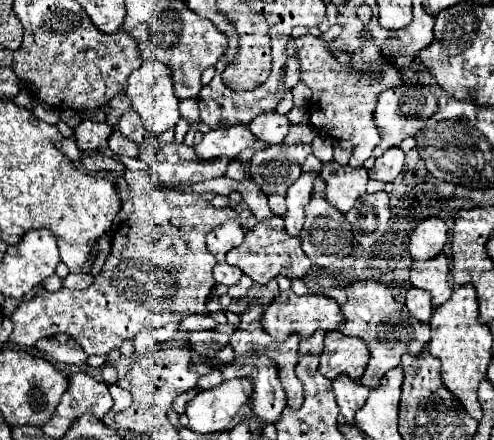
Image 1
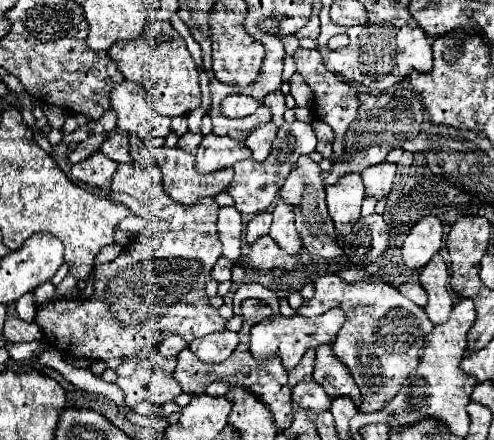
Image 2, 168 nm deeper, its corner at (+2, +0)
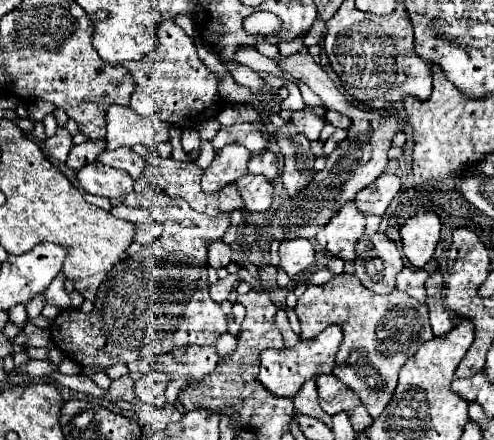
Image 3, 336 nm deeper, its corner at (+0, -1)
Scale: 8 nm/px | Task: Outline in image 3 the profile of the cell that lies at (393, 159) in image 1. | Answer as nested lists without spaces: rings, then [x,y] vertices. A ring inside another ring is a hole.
[[[384,173],[370,187],[362,189],[356,195],[356,207],[360,209],[360,213],[366,213],[366,215],[384,215],[386,207],[396,197],[400,187],[402,183],[396,175]]]

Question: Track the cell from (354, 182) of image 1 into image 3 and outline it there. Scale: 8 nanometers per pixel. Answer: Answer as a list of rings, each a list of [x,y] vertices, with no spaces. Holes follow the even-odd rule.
[[[350,201],[318,233],[316,241],[324,245],[334,257],[354,261],[356,243],[362,239],[362,235],[364,235],[364,215],[356,209],[356,203]]]

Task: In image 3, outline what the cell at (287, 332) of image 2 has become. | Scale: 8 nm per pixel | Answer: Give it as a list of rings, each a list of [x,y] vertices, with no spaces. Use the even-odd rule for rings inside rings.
[[[330,325],[316,339],[300,341],[294,349],[282,349],[282,351],[268,349],[260,355],[262,363],[260,363],[258,379],[274,397],[290,397],[292,399],[306,381],[310,381],[322,373],[332,373],[332,369],[336,365],[334,357],[338,353],[340,341],[342,341],[342,329],[338,325]]]

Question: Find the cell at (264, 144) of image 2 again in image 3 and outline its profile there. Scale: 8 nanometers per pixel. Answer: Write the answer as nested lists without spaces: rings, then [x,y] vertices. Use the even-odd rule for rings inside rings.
[[[264,151],[264,153],[258,153],[250,159],[248,163],[248,171],[252,175],[262,175],[266,177],[268,181],[272,181],[276,175],[278,175],[278,157],[272,153],[272,151]]]

